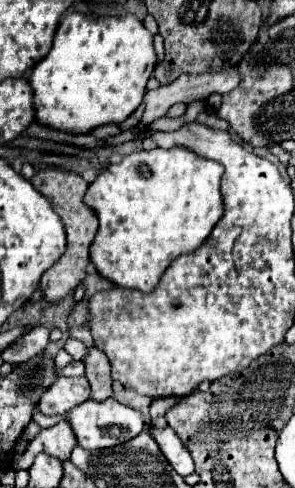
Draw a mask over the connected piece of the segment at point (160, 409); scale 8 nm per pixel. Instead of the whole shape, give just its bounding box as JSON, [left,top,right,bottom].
[151,396,179,420]

